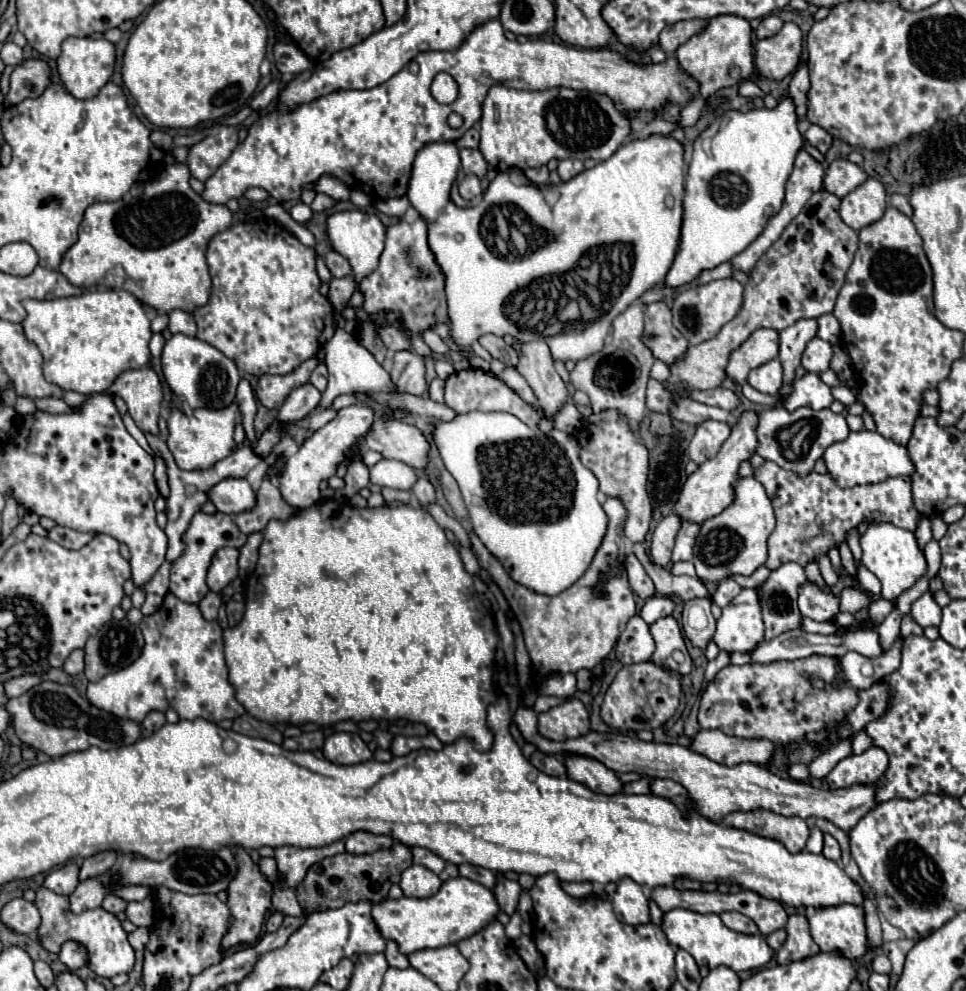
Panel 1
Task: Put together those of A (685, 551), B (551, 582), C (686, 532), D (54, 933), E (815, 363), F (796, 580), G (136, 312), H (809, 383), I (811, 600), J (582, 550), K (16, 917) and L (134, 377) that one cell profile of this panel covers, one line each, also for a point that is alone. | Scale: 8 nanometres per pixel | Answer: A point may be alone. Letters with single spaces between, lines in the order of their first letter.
A C
B J
D
E
F
G
H
I
K
L

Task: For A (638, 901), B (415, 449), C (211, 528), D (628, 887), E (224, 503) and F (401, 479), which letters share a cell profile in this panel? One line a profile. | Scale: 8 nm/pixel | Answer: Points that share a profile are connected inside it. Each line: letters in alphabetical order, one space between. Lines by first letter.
A D
B
C
E
F

